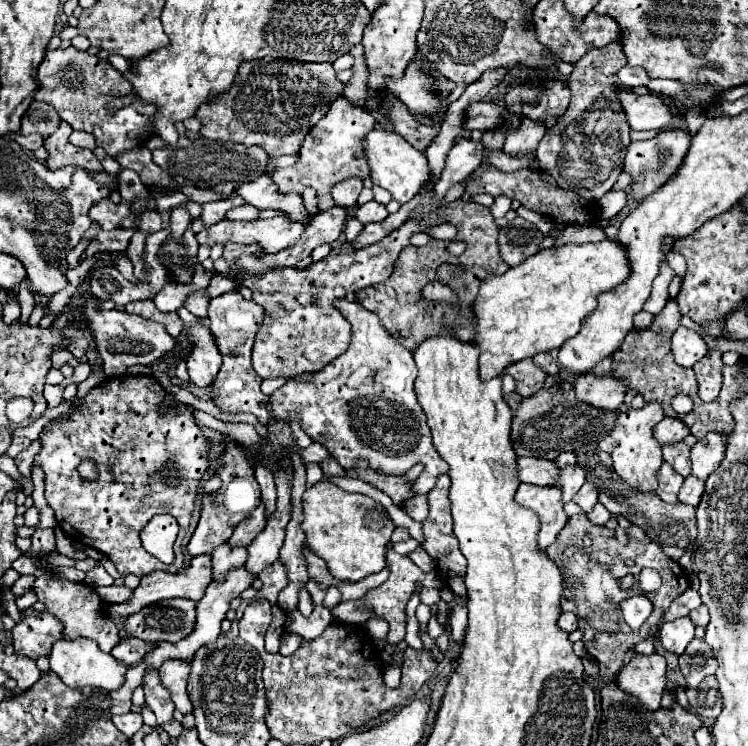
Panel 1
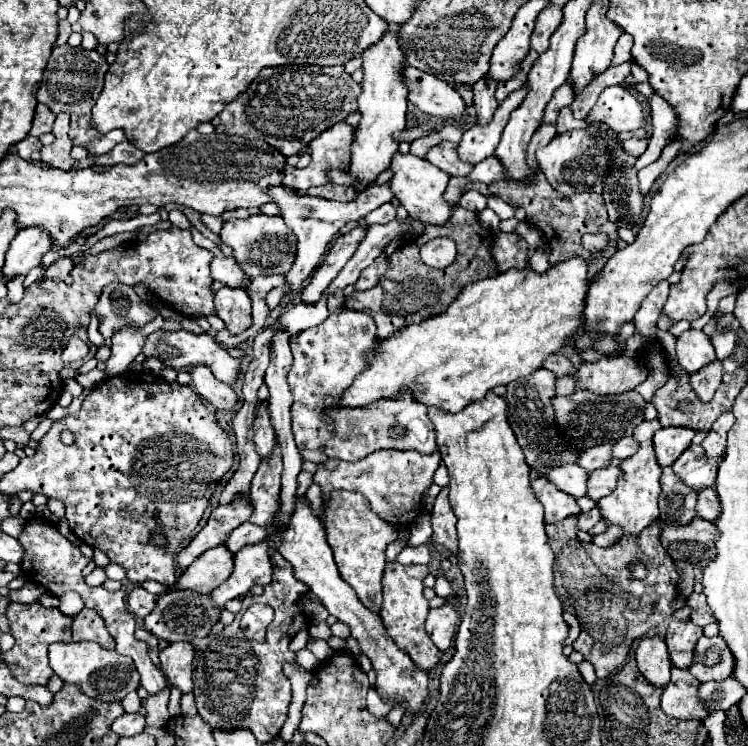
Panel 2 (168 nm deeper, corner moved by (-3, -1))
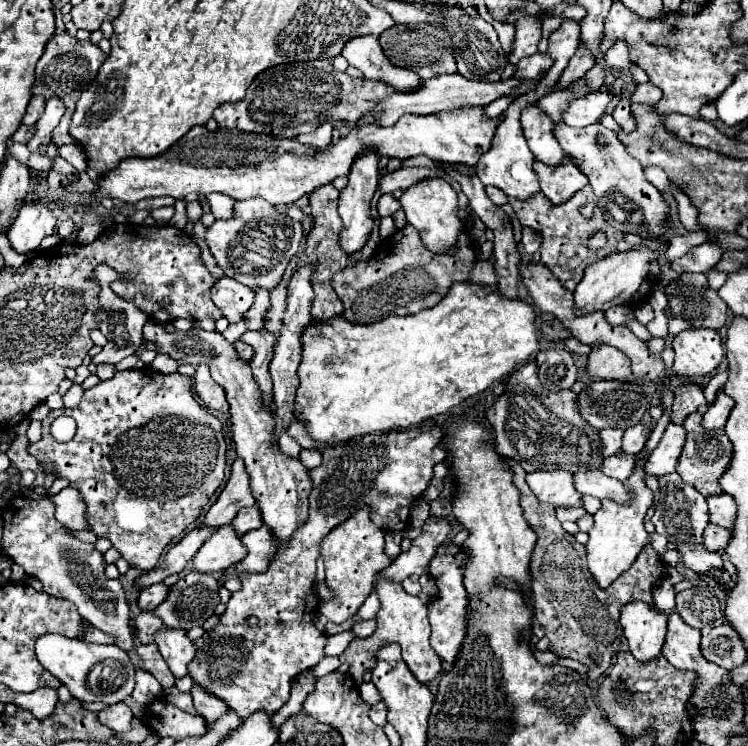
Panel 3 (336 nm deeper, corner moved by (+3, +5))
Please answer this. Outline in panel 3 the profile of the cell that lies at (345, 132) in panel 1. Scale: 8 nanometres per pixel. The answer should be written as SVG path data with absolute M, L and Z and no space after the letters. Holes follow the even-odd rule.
M327 122L327 124L319 126L319 130L313 130L309 134L299 136L299 142L315 142L315 146L329 146L331 132L333 132L333 126Z

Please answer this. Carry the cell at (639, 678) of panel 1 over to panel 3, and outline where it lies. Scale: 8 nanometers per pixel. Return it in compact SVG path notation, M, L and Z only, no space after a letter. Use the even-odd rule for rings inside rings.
M629 602L623 606L619 622L623 624L623 636L629 642L629 650L637 660L649 662L659 658L665 642L667 616L645 602Z

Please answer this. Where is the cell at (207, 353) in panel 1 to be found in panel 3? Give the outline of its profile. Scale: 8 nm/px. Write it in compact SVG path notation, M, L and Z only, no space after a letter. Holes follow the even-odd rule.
M203 364L195 372L195 390L197 390L199 400L207 408L213 408L213 410L219 410L219 412L225 412L225 414L229 412L229 404L227 404L223 388L211 378L207 366L203 366Z

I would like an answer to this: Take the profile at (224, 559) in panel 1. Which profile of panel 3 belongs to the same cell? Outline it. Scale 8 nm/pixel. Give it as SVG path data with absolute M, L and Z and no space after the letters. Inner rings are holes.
M253 506L253 508L243 508L239 510L239 514L233 518L231 526L235 528L237 536L243 536L245 532L249 530L255 530L255 528L261 528L263 522L261 522L261 514L259 514L259 508Z

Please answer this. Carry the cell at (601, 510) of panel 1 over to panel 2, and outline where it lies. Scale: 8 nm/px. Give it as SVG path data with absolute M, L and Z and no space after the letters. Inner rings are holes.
M593 508L593 510L589 510L589 512L577 514L577 526L579 526L579 530L585 530L585 532L591 530L599 520L601 520L599 508Z

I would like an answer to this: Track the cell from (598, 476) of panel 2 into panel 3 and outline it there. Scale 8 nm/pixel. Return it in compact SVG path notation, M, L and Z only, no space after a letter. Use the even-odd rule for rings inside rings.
M611 456L611 458L605 458L603 460L603 466L601 466L601 472L607 474L609 478L615 478L615 480L625 480L627 476L631 476L633 472L633 466L635 466L635 456Z

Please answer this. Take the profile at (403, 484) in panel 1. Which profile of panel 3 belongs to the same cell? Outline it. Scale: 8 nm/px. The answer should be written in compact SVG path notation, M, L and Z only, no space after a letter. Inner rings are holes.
M435 426L435 430L399 430L389 434L371 434L359 436L345 444L337 444L335 448L323 450L321 466L309 470L313 478L313 490L309 494L309 518L297 530L287 546L283 546L269 564L269 570L263 574L243 574L241 584L243 588L231 594L227 602L227 610L221 616L221 622L213 628L213 632L205 632L201 638L193 640L197 654L191 660L189 676L195 684L203 686L203 690L217 694L217 698L225 700L227 706L239 714L241 718L249 718L251 714L265 710L267 716L273 716L287 700L293 680L307 668L315 666L323 658L325 634L313 626L313 610L317 610L319 598L313 594L311 586L315 580L315 560L319 556L319 544L325 534L329 534L337 524L347 520L353 512L363 508L365 504L371 506L371 520L383 530L403 530L409 520L411 504L425 492L429 480L433 478L433 466L447 458L445 450L439 448L439 440L443 438L443 430ZM385 492L387 496L381 498L379 494ZM247 618L259 618L255 628L247 626Z

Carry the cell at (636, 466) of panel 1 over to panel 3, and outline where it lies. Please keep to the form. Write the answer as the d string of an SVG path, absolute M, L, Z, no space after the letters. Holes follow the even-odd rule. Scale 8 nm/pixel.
M637 454L635 470L623 482L623 486L627 486L627 490L631 490L631 494L635 494L635 498L631 498L631 502L627 506L619 506L617 502L611 502L611 500L601 500L601 508L593 514L595 526L589 530L589 542L585 544L585 548L587 548L589 572L603 588L607 588L621 572L625 572L633 564L633 560L637 558L641 548L647 542L651 542L645 526L643 526L643 518L645 518L645 512L653 504L653 492L645 484L645 478L647 478L647 474L645 474L643 462L641 462L641 454Z

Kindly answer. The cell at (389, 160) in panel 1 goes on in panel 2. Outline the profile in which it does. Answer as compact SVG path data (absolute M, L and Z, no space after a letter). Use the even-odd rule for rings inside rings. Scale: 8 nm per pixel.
M399 152L393 156L391 170L395 172L395 176L389 184L397 200L405 206L411 218L421 220L423 224L437 224L437 226L443 226L451 218L455 206L443 198L449 182L449 174L445 174L443 170L439 170L437 166L433 166L423 158L417 158L413 154L399 154Z

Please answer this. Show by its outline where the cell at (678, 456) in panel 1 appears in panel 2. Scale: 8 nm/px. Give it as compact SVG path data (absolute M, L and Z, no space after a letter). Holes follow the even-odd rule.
M691 444L673 464L675 474L693 490L703 490L703 488L715 488L715 478L717 470L723 458L717 458L715 462L709 460L703 452L701 446Z

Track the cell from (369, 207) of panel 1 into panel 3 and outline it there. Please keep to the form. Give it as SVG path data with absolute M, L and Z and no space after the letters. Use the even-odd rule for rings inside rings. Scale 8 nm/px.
M383 194L383 196L379 198L377 208L379 208L379 214L381 214L381 216L391 216L391 214L395 214L395 212L399 210L399 202L397 202L391 194Z

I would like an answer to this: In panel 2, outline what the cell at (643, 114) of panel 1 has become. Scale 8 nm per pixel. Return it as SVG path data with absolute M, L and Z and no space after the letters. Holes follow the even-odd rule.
M609 86L585 118L587 124L601 122L611 132L627 132L645 126L643 104L623 86Z

